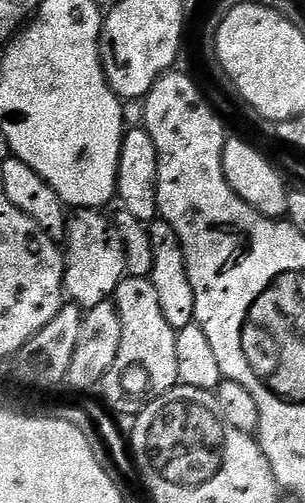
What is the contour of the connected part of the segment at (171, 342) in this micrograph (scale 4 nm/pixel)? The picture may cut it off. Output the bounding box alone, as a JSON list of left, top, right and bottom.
[101,276,179,418]

